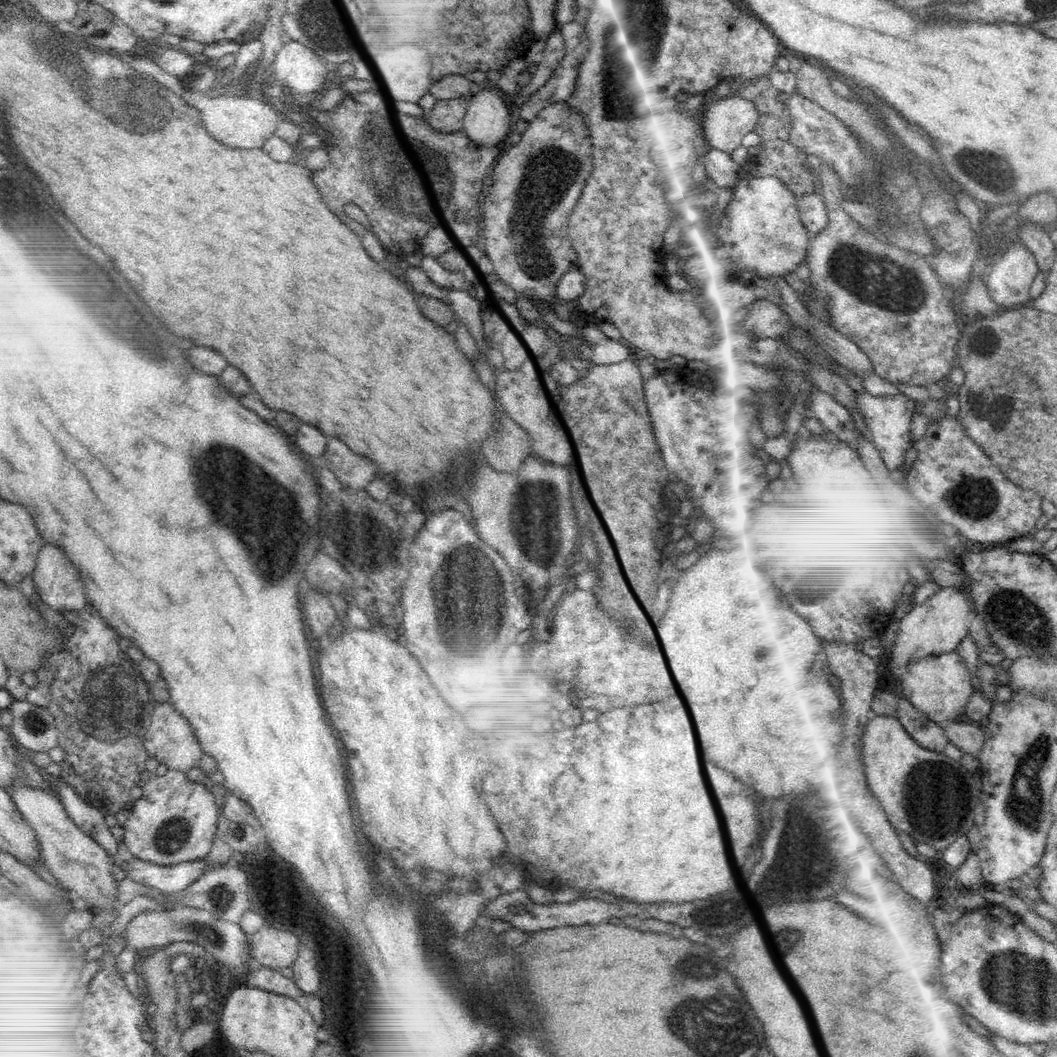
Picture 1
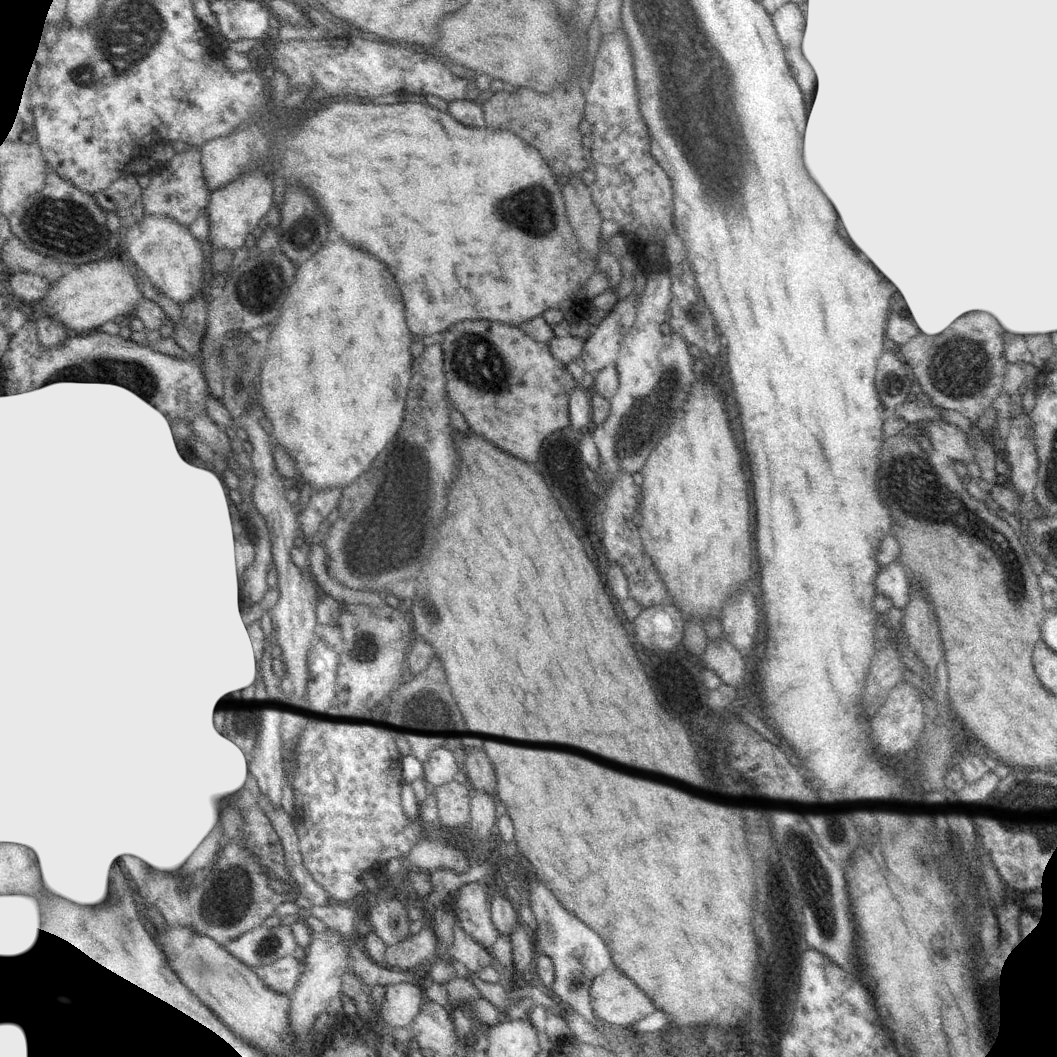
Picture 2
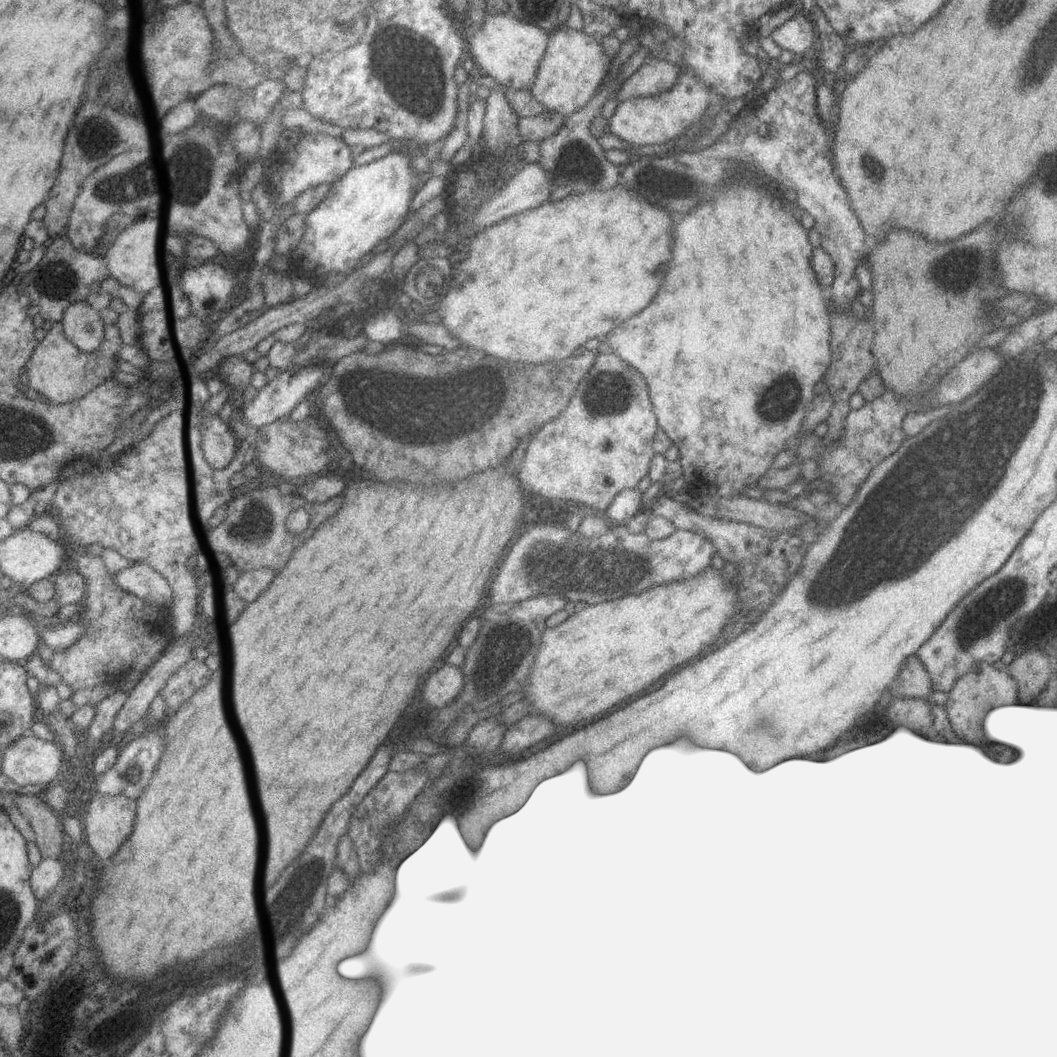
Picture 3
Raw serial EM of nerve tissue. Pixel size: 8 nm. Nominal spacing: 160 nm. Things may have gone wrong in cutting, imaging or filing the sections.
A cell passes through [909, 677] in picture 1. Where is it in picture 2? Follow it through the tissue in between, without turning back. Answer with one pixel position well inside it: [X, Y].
[165, 250]

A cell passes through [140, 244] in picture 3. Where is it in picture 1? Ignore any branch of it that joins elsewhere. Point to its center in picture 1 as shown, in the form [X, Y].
[761, 230]

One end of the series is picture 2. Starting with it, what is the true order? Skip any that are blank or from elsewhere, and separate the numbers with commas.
2, 3, 1

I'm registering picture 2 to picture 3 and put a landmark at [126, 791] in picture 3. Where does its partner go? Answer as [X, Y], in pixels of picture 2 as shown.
[592, 971]

